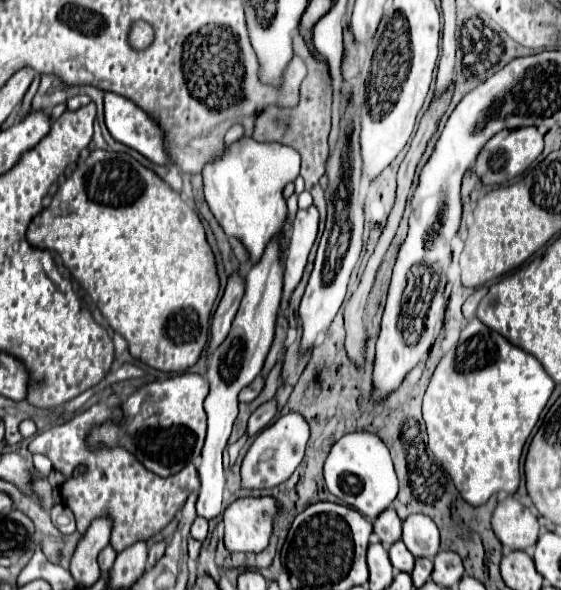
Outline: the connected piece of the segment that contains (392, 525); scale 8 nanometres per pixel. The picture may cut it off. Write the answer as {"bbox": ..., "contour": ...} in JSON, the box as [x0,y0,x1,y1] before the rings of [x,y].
{"bbox":[374,509,402,549],"contour":[[[386,509],[376,521],[374,521],[374,533],[380,537],[382,545],[386,549],[390,549],[398,539],[400,539],[400,529],[402,529],[402,521],[396,515],[394,509]]]}

